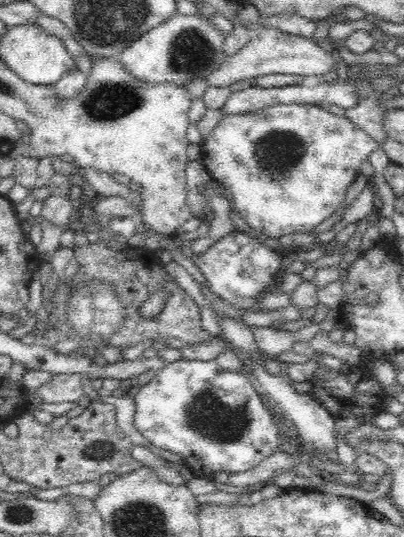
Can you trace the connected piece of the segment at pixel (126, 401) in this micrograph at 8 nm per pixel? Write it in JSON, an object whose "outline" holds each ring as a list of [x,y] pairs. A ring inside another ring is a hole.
{"outline":[[[124,390],[113,394],[106,399],[106,404],[116,408],[117,428],[133,443],[133,445],[146,445],[147,439],[138,433],[134,425],[134,413],[136,413],[136,403]]]}

